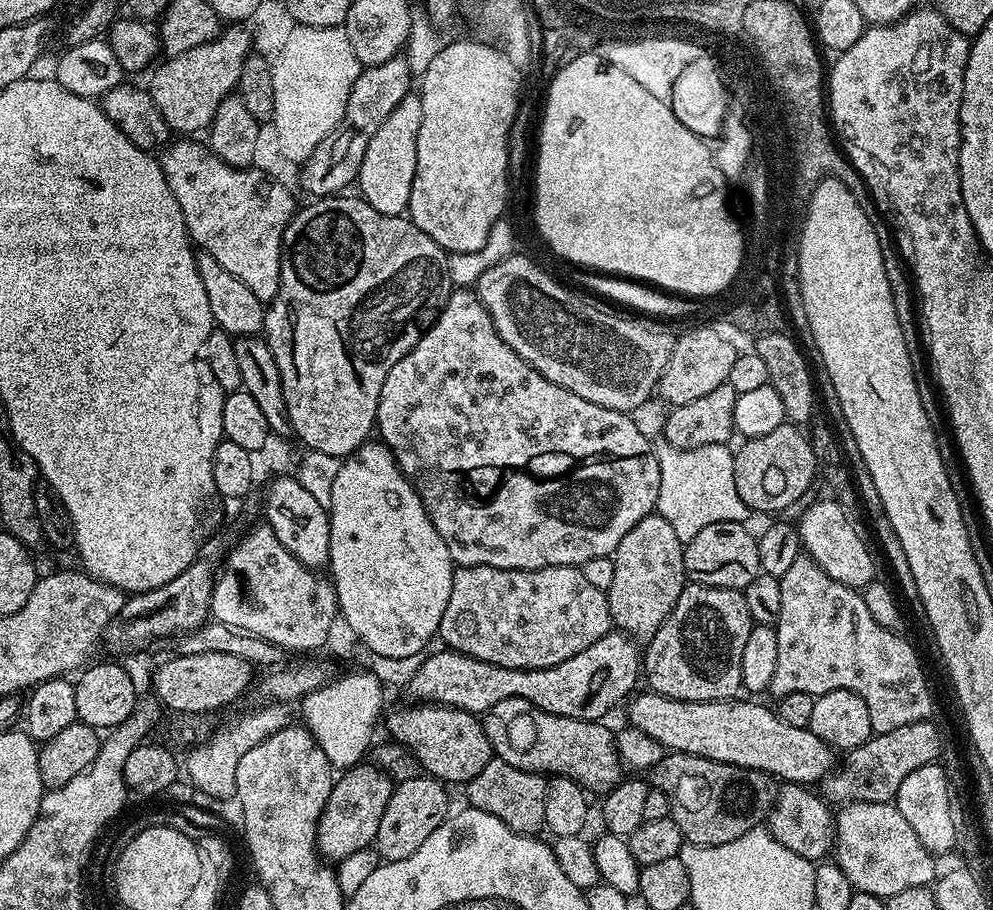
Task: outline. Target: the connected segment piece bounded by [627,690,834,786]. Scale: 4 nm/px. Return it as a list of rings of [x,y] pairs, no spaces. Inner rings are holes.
[[[651,690],[645,691],[645,693],[645,696],[637,695],[627,705],[627,708],[629,707],[628,716],[632,719],[629,720],[631,727],[642,730],[650,738],[657,740],[666,750],[685,752],[691,756],[710,758],[743,768],[753,768],[759,772],[768,773],[777,781],[788,780],[784,782],[792,786],[815,785],[823,780],[834,767],[833,749],[824,744],[822,738],[815,736],[808,728],[786,726],[786,722],[778,719],[771,707],[763,708],[760,704],[751,704],[748,700],[740,700],[741,698],[733,699],[731,702],[699,704],[658,696]]]

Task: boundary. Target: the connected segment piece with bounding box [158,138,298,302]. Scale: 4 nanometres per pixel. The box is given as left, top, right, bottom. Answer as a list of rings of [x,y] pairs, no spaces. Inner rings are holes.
[[[192,138],[174,140],[158,159],[174,198],[178,198],[189,237],[203,251],[218,258],[218,263],[226,266],[238,282],[246,282],[258,299],[271,302],[278,294],[280,257],[286,251],[284,231],[298,203],[286,185],[271,180],[256,166],[228,164],[215,156],[207,143],[195,144]]]

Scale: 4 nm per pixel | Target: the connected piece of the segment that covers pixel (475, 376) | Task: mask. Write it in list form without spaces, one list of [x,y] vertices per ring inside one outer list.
[[[457,287],[435,322],[424,331],[414,350],[394,362],[394,370],[386,374],[386,382],[382,382],[382,398],[378,402],[376,428],[378,436],[380,432],[379,439],[391,448],[397,466],[404,471],[404,476],[420,495],[420,501],[424,503],[424,509],[434,522],[438,534],[442,534],[442,542],[446,542],[446,550],[450,550],[453,565],[461,568],[494,566],[534,570],[559,564],[579,566],[590,558],[612,556],[618,542],[622,542],[622,538],[630,534],[630,530],[634,530],[642,518],[653,515],[660,489],[660,463],[651,442],[632,419],[627,412],[594,406],[594,402],[586,402],[586,398],[570,394],[570,390],[550,382],[538,370],[534,370],[534,366],[530,366],[517,352],[510,350],[506,342],[502,342],[486,306],[475,291]]]

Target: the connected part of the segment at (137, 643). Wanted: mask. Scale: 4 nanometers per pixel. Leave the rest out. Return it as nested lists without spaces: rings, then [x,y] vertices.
[[[198,558],[178,578],[166,582],[166,586],[149,592],[132,594],[124,601],[124,610],[112,621],[106,633],[107,643],[116,648],[144,648],[151,640],[164,640],[167,636],[179,638],[208,623],[212,611],[212,587],[216,584],[217,565],[205,558]]]

